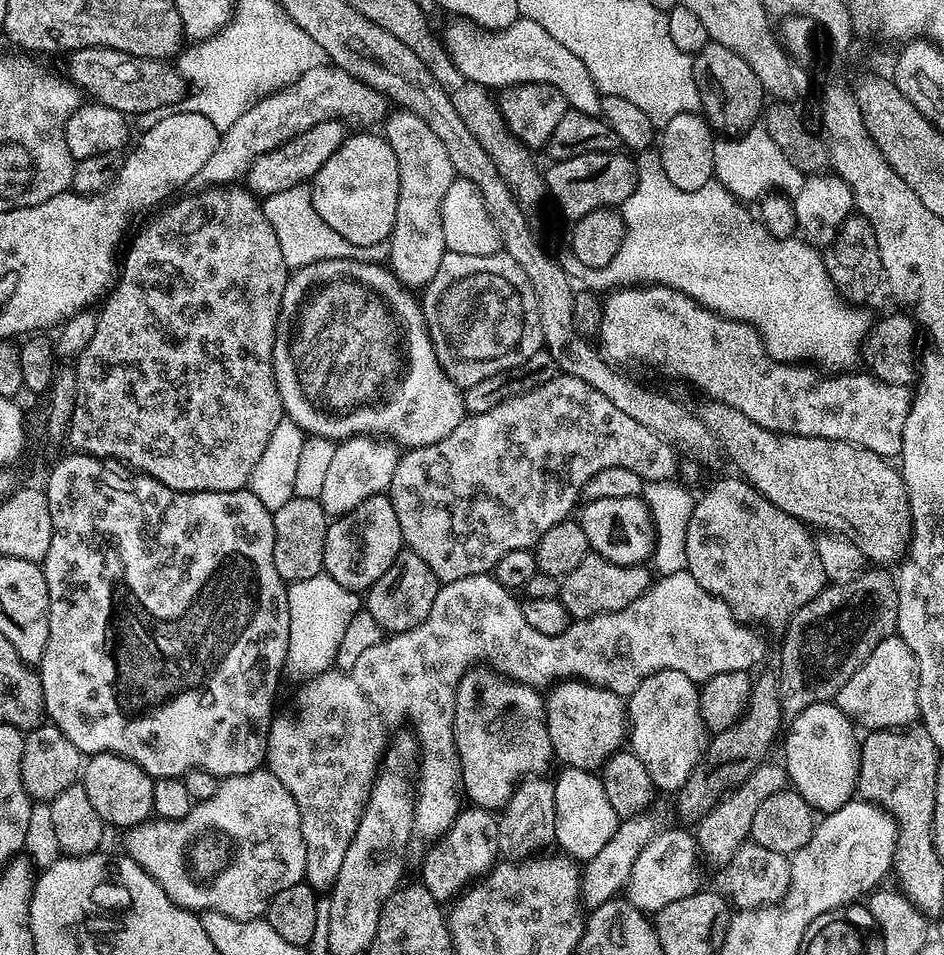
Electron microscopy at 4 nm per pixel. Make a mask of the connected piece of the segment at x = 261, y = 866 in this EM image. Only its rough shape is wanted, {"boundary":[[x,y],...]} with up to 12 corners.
{"boundary":[[225,776],[127,829],[174,903],[254,920],[304,880],[298,802]]}

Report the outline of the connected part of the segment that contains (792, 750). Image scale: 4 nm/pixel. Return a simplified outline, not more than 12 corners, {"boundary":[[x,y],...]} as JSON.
{"boundary":[[834,702],[783,733],[791,787],[813,810],[856,792],[861,741]]}

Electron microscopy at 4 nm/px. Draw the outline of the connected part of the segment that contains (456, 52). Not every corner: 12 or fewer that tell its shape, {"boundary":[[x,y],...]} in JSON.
{"boundary":[[452,18],[454,66],[489,90],[538,82],[600,116],[600,93],[533,20],[489,30]]}

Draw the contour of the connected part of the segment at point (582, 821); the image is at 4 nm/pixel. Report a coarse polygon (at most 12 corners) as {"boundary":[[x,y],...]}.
{"boundary":[[599,775],[555,777],[556,844],[587,862],[621,817]]}

